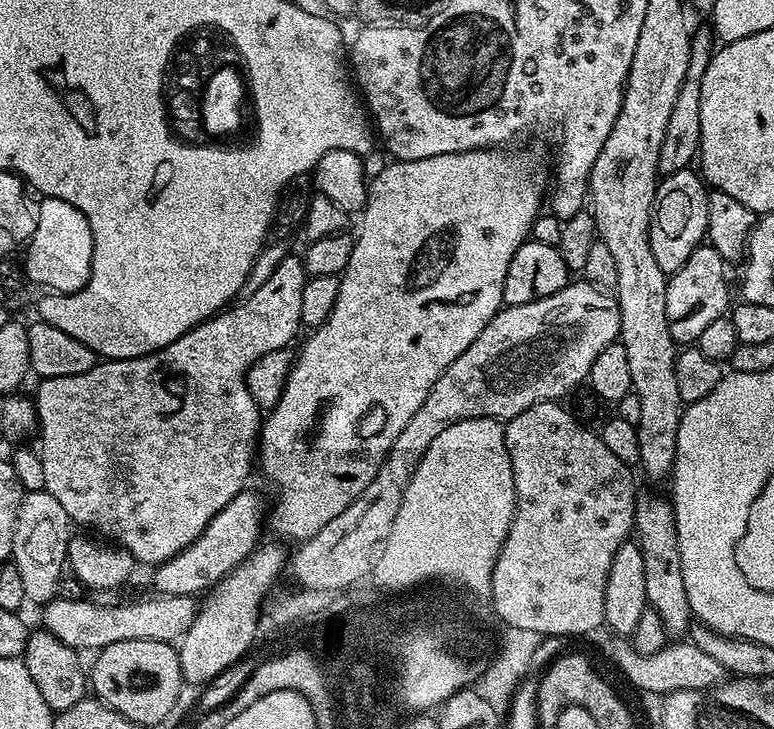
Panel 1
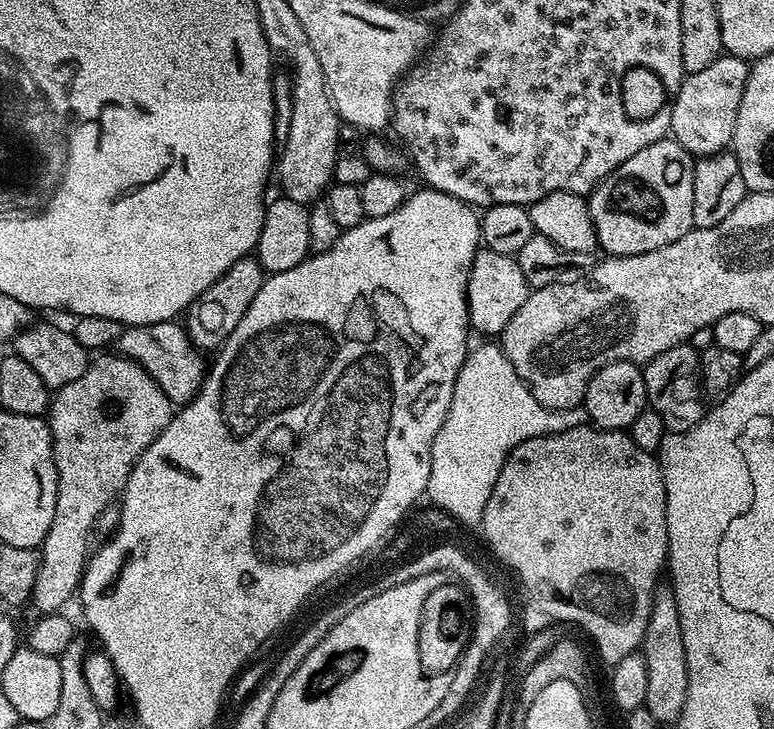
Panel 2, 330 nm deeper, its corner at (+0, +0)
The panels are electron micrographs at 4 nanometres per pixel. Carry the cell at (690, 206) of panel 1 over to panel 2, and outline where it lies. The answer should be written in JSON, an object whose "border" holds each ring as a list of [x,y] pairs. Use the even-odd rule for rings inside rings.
{"border":[[[671,138],[654,142],[646,146],[646,150],[638,150],[634,158],[626,158],[626,162],[622,162],[622,166],[610,173],[587,197],[597,245],[601,249],[605,248],[608,256],[633,256],[670,246],[670,242],[678,242],[678,238],[682,238],[682,234],[694,226],[693,163],[693,157],[689,156],[687,150]]]}

